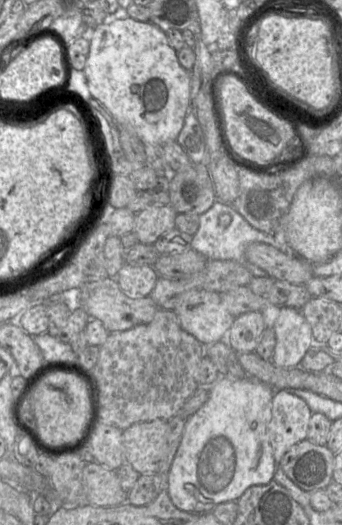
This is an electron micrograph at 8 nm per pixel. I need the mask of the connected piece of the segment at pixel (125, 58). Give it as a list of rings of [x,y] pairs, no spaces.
[[[127,17],[118,19],[109,24],[100,24],[93,29],[90,40],[89,53],[83,69],[91,95],[98,100],[121,126],[133,132],[143,144],[159,144],[167,141],[176,141],[184,124],[185,117],[191,111],[191,72],[184,69],[177,58],[177,51],[168,42],[166,33],[151,22],[140,22]]]

